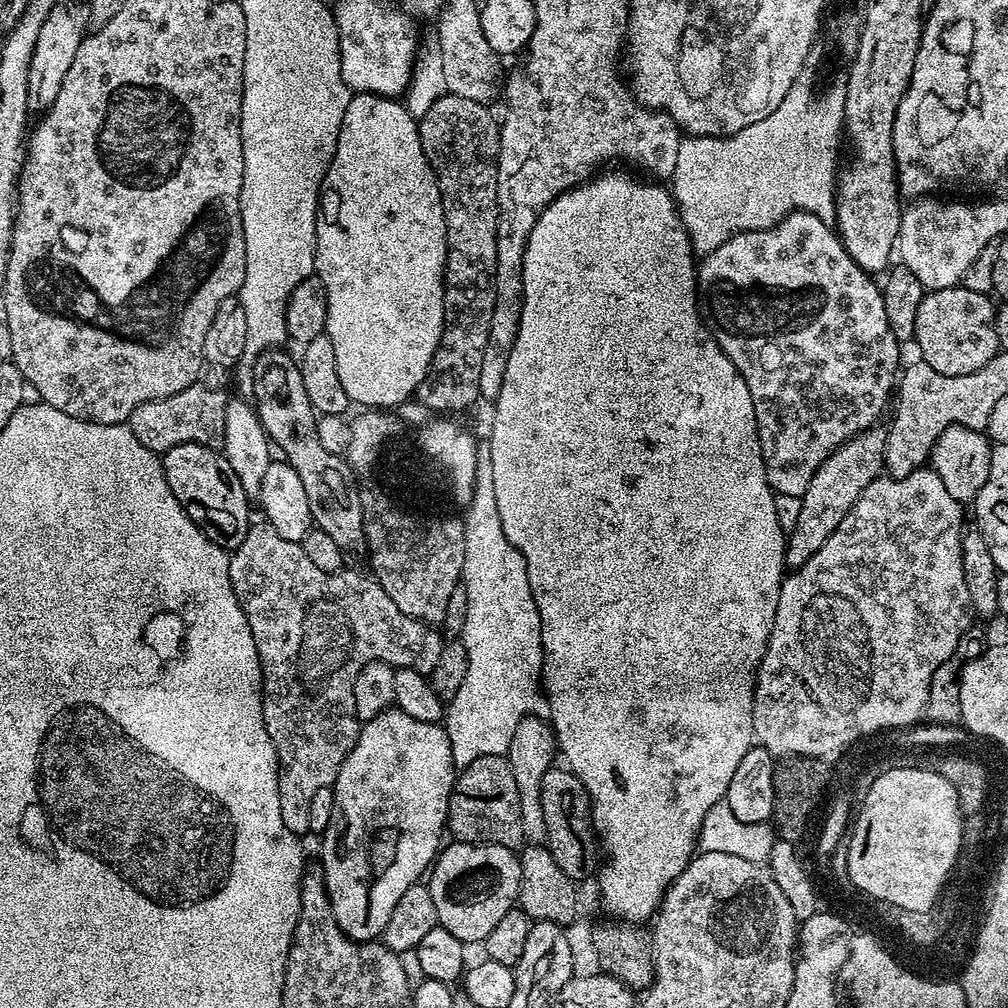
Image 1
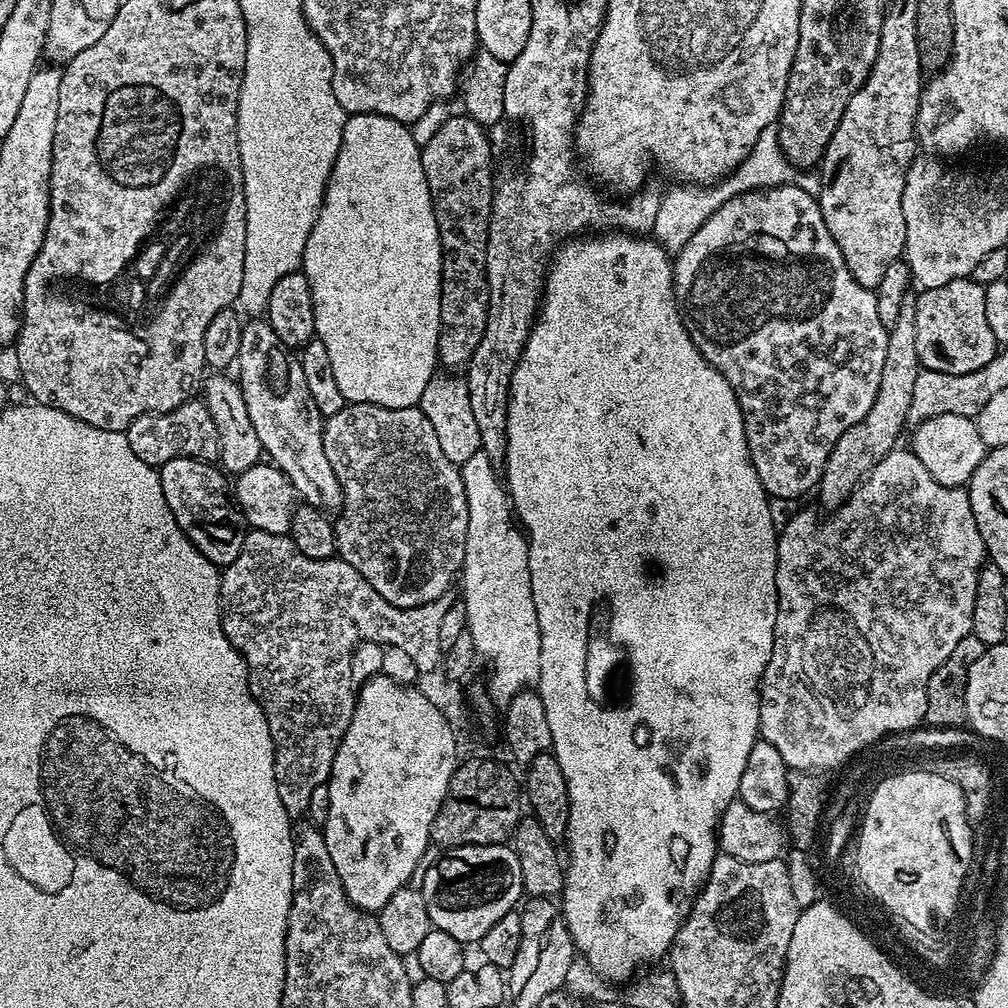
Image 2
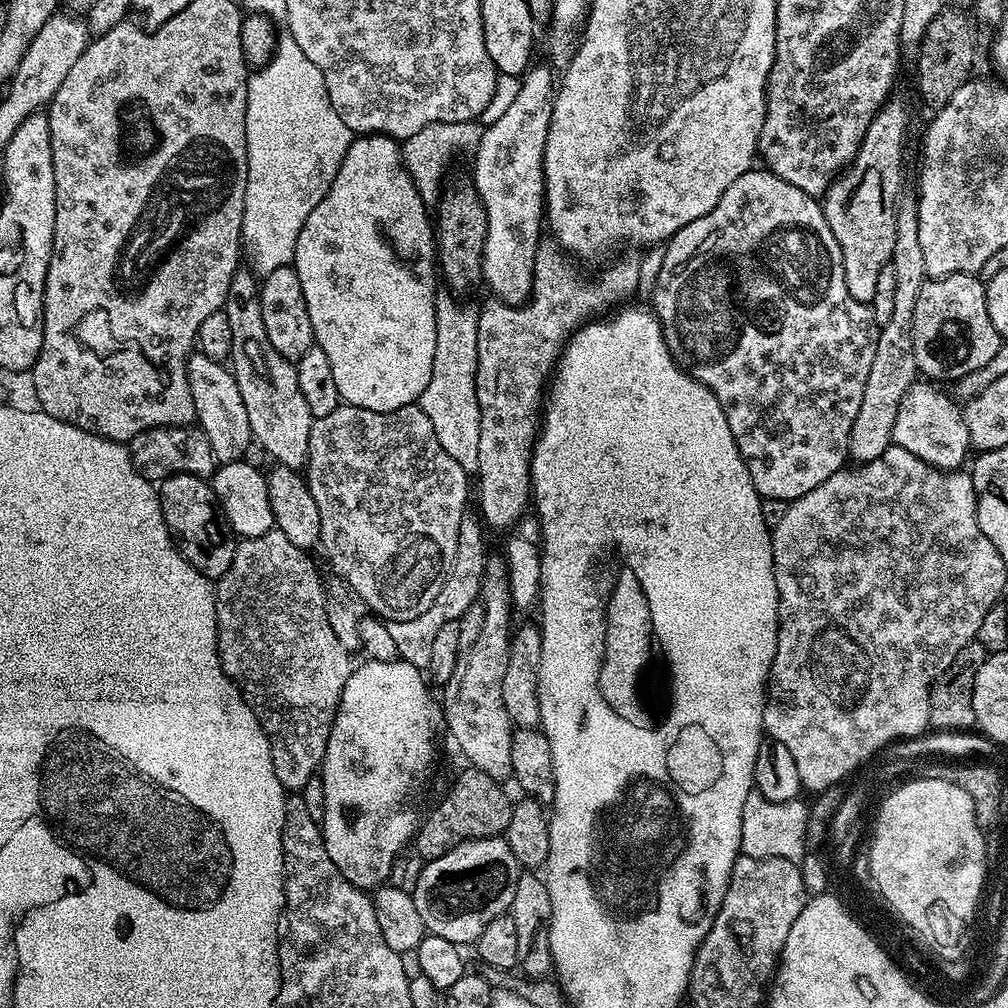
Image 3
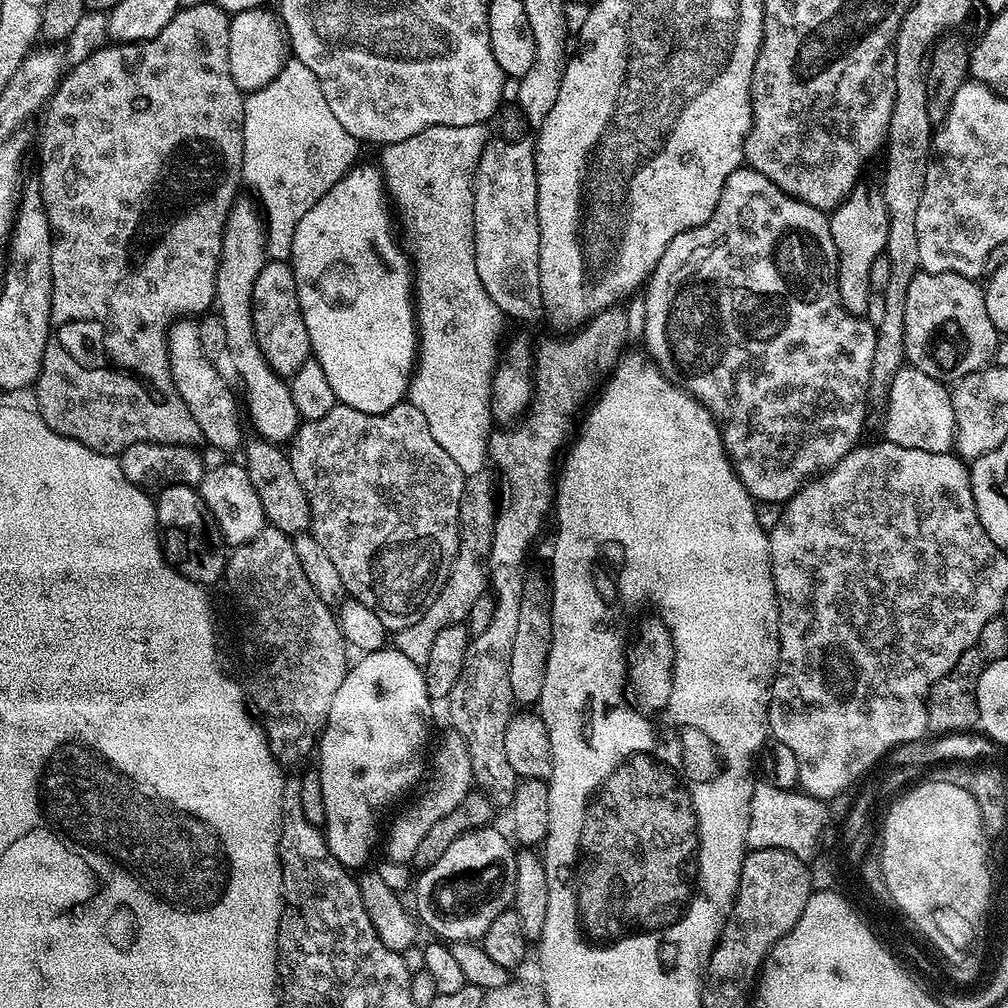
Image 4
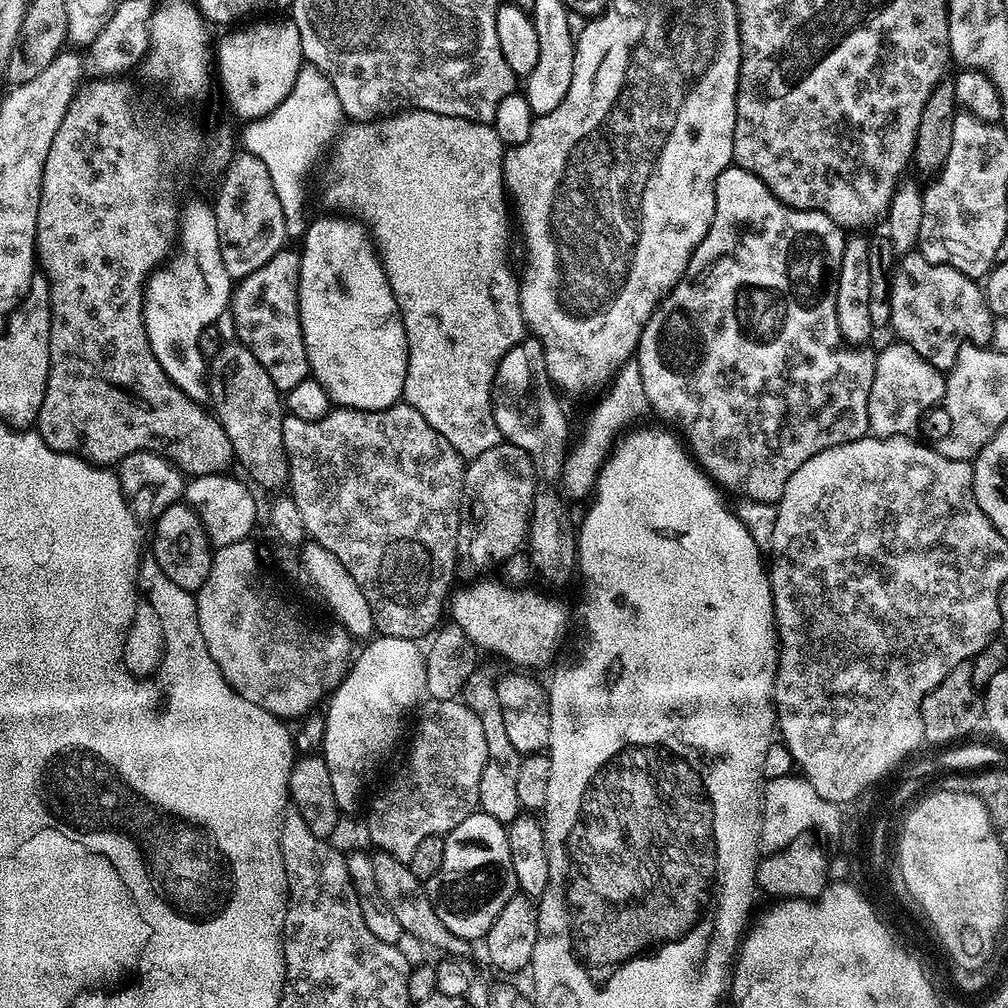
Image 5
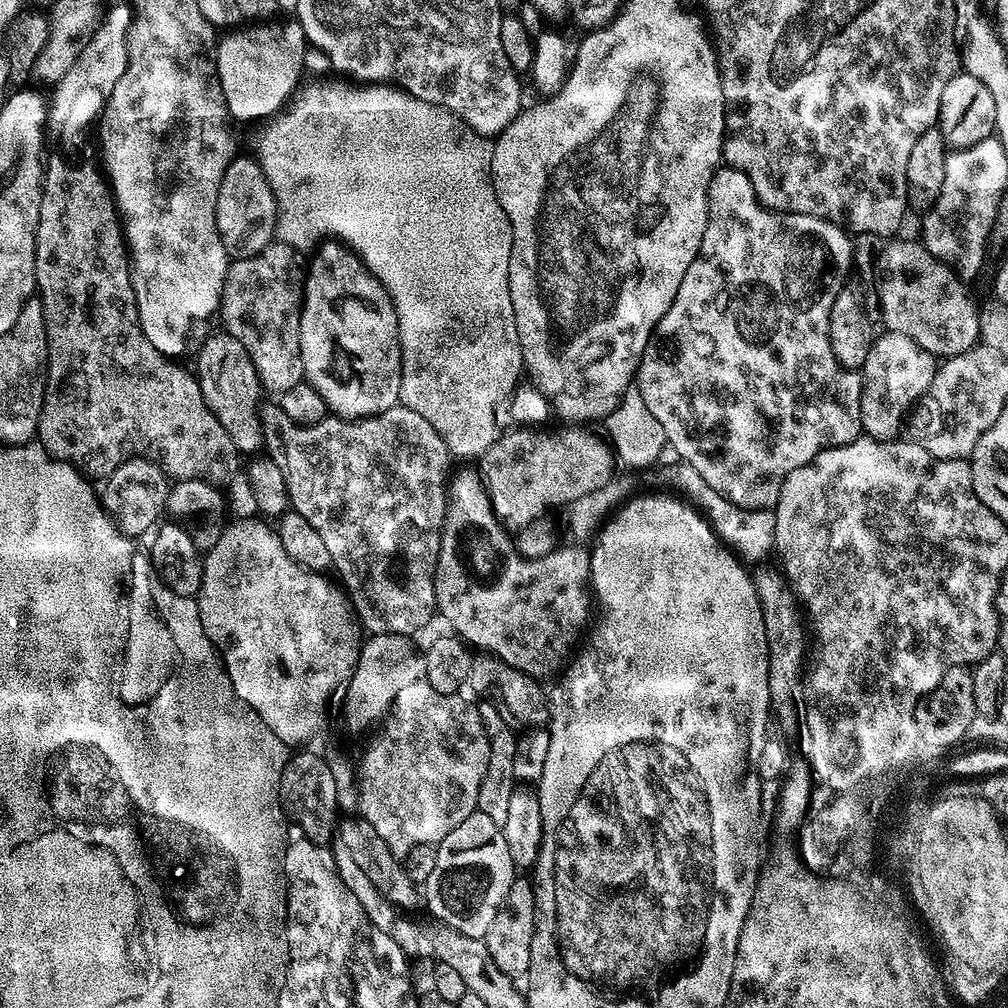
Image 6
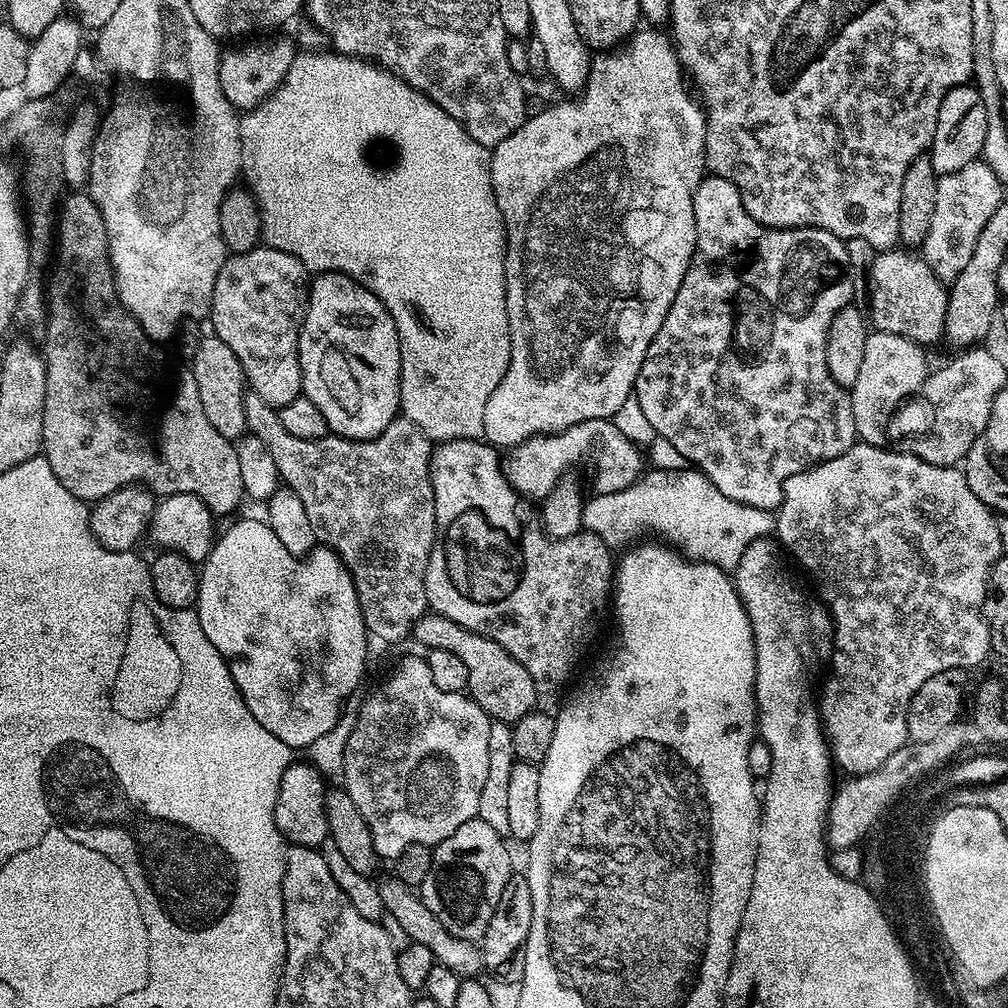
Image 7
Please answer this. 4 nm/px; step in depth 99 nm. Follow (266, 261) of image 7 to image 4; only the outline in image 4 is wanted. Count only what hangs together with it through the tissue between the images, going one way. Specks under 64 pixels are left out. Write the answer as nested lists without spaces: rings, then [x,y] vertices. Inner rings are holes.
[[[269,260],[262,274],[254,282],[252,322],[258,346],[277,375],[291,378],[298,374],[302,362],[312,356],[310,334],[306,334],[306,322],[302,318],[302,306],[298,302],[298,290],[294,270],[288,260]]]

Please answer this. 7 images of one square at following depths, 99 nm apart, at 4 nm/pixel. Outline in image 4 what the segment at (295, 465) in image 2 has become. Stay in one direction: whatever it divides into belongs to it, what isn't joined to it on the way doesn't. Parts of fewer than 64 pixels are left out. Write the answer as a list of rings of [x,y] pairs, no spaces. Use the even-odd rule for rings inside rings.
[[[244,198],[237,199],[232,209],[228,212],[226,224],[224,226],[224,237],[222,238],[222,250],[220,251],[220,265],[216,271],[216,299],[214,301],[215,315],[222,318],[222,326],[226,326],[226,356],[232,359],[232,368],[240,375],[240,380],[244,383],[247,391],[248,410],[252,414],[252,422],[260,432],[263,439],[271,444],[281,446],[287,445],[291,441],[296,429],[300,427],[302,421],[298,410],[294,410],[294,398],[290,398],[288,380],[277,375],[258,346],[258,340],[254,334],[254,324],[252,322],[252,299],[254,298],[254,282],[258,274],[262,274],[265,264],[268,263],[268,233],[261,209],[255,203],[252,204]]]

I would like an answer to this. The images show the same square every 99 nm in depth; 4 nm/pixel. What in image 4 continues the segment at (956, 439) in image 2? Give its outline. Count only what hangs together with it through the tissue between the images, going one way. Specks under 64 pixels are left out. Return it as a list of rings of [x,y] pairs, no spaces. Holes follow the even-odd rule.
[[[903,366],[892,375],[886,389],[888,401],[884,404],[884,436],[889,444],[906,446],[914,450],[930,450],[930,454],[952,452],[956,443],[956,405],[949,385],[942,380],[930,378],[930,374],[922,374],[922,370],[911,366]]]

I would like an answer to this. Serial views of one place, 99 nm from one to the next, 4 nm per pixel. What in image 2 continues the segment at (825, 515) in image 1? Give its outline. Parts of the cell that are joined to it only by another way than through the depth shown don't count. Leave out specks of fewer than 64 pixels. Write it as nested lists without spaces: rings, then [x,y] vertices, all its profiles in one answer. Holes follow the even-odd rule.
[[[905,294],[898,310],[898,322],[888,329],[886,342],[886,362],[882,365],[882,380],[878,385],[878,398],[874,398],[874,406],[866,413],[866,418],[838,442],[834,442],[834,450],[830,450],[830,458],[826,458],[826,466],[820,475],[818,493],[820,504],[824,510],[841,508],[850,498],[852,491],[860,485],[899,444],[900,435],[904,432],[904,424],[909,423],[910,402],[914,398],[914,382],[921,371],[918,358],[918,330],[916,329],[916,296]]]

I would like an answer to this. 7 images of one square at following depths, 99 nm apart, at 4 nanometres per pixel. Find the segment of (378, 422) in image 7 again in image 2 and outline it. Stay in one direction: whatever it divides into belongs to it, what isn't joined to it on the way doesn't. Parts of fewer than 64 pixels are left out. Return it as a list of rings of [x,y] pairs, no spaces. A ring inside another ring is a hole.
[[[351,114],[344,121],[342,130],[342,146],[338,150],[338,158],[332,167],[332,173],[328,179],[328,189],[324,191],[324,201],[320,207],[320,213],[316,215],[314,226],[310,230],[310,238],[306,238],[306,250],[304,251],[304,263],[302,271],[310,282],[310,292],[314,298],[314,326],[316,327],[315,339],[326,346],[334,369],[334,378],[338,382],[338,390],[342,390],[345,401],[350,404],[373,404],[374,406],[386,406],[387,408],[414,408],[419,405],[426,386],[438,372],[438,338],[440,337],[440,275],[442,274],[442,250],[440,249],[440,231],[434,214],[434,206],[430,198],[430,186],[426,182],[426,170],[422,170],[422,158],[420,157],[421,145],[416,143],[409,125],[398,122],[394,118],[386,118],[382,114]]]

